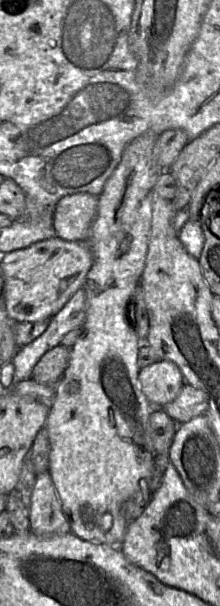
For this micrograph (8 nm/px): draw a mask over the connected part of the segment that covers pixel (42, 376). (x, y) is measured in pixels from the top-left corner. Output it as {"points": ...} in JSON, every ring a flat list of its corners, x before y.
{"points":[[62,345,51,349,35,365,31,379,40,384,57,382,68,366,70,353,70,349]]}

